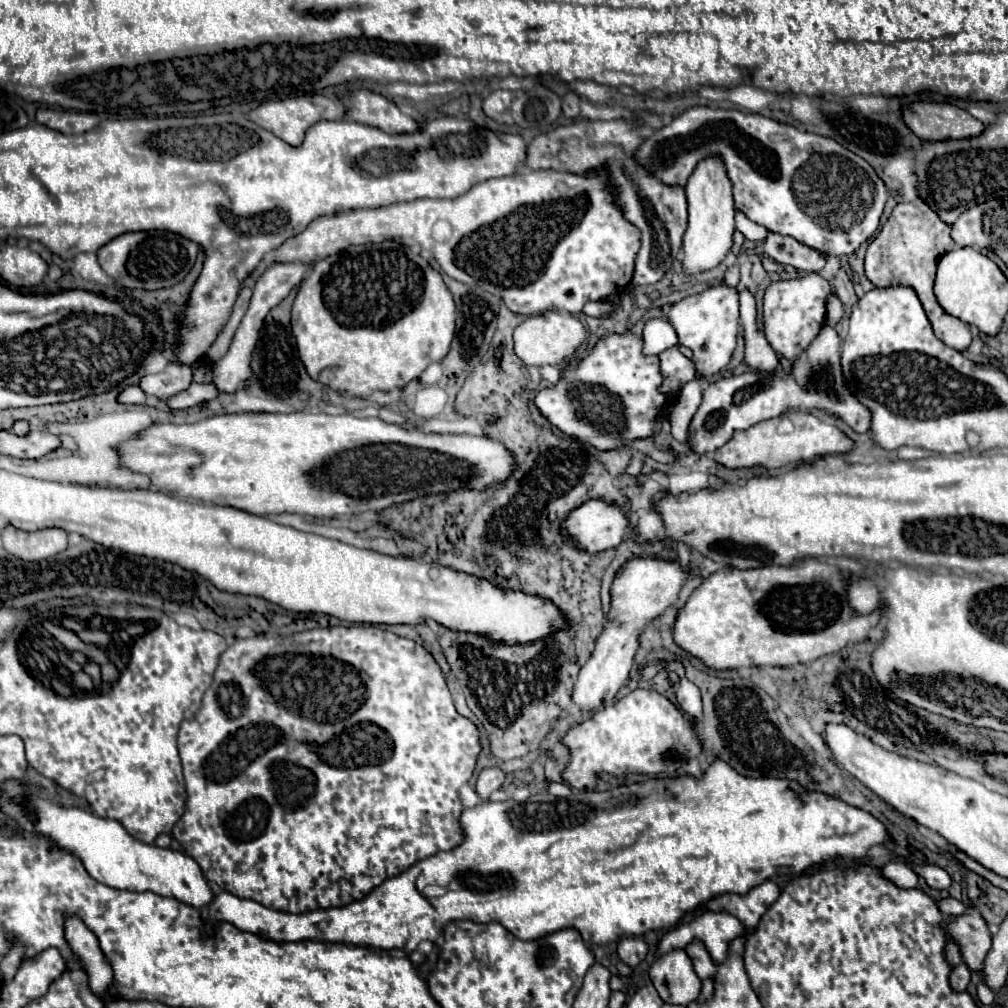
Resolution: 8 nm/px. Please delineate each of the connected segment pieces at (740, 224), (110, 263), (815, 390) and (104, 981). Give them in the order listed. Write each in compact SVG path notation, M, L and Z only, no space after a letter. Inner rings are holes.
M737 212L735 214L735 226L737 226L737 230L747 238L747 240L765 240L767 238L767 234L769 234L769 230L767 228L761 228L759 224L755 224L755 222L751 222L745 214L741 214L741 212Z
M151 230L151 232L125 232L105 244L99 252L99 264L125 288L143 288L143 290L159 290L167 286L175 286L181 282L195 264L199 252L199 244L177 236L165 230Z
M823 326L817 338L805 350L805 356L795 360L793 374L775 376L763 372L743 372L739 376L729 376L709 384L703 392L703 402L691 422L691 448L697 454L715 452L721 448L737 430L747 430L749 426L779 416L787 410L817 410L827 416L839 418L849 424L857 434L869 430L871 412L857 402L851 390L845 386L841 364L839 364L839 336L831 326ZM801 378L801 386L799 380ZM699 444L699 448L695 448Z
M71 916L65 920L65 938L71 950L77 954L77 958L85 966L89 974L91 990L99 996L105 996L113 980L113 970L109 962L105 960L95 934L77 916Z

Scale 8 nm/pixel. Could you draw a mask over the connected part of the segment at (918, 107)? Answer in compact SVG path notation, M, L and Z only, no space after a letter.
M913 102L903 108L905 124L925 142L973 138L985 132L985 124L953 104Z

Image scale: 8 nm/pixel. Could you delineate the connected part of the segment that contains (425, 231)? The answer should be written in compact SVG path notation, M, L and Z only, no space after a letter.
M525 162L519 164L515 168L515 176L503 176L503 178L491 178L485 180L481 184L475 184L467 194L453 198L453 200L415 200L415 202L405 202L405 204L391 204L385 208L375 208L375 210L351 210L339 216L321 216L317 220L313 220L305 232L301 232L295 238L289 238L283 246L279 246L275 250L277 254L277 262L313 262L331 254L337 254L353 244L369 244L369 242L399 242L403 246L415 246L419 244L421 248L433 252L435 260L439 262L441 270L453 278L453 262L457 268L465 270L477 286L485 288L487 292L491 292L493 296L501 298L507 308L515 314L521 316L537 316L539 312L547 312L547 310L559 310L559 312L569 312L569 314L579 314L585 306L585 302L589 300L603 300L607 296L619 294L627 288L627 284L633 278L633 262L635 256L641 248L641 232L637 232L637 228L633 228L633 224L629 224L629 220L625 220L625 216L621 216L621 208L617 208L617 204L613 204L613 192L609 192L609 188L605 188L605 176L577 176L573 172L553 172L553 170L535 170L535 172L526 172Z

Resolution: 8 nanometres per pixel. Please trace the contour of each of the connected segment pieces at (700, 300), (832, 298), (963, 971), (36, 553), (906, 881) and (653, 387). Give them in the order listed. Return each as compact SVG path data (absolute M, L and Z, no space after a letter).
M727 284L711 286L701 294L689 296L683 302L675 304L669 310L667 318L673 324L679 342L693 350L691 360L697 368L697 378L711 378L729 364L737 344L740 323L739 296L735 288Z
M835 290L829 292L825 304L827 304L827 324L837 326L837 322L839 322L841 316L843 316L843 304L841 304L841 300L839 300L839 296L837 296Z
M959 964L951 976L949 976L949 984L953 988L953 992L965 992L967 984L969 984L969 970L965 964Z
M9 526L1 532L1 538L7 552L13 552L13 556L29 562L47 560L49 556L55 556L67 548L67 532L59 528L23 532Z
M889 862L881 868L881 874L887 880L893 880L893 884L897 884L899 888L915 888L917 886L917 874L913 870L909 870L903 862Z
M631 332L623 336L609 334L601 338L593 348L593 352L587 358L583 358L575 370L567 370L555 388L545 388L535 396L535 406L561 432L579 438L595 446L597 450L611 450L621 446L625 440L631 442L635 438L651 436L653 422L655 418L659 418L659 408L663 400L663 396L657 390L661 384L661 372L659 372L659 358L643 356L641 346L643 340Z

